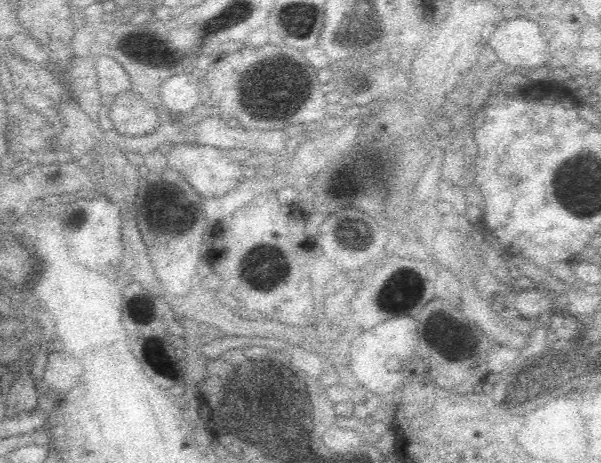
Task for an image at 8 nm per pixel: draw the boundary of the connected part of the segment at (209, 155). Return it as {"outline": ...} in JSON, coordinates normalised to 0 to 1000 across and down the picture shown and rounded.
{"outline":[[[300,307],[283,324],[286,363],[296,363],[303,380],[319,397],[333,423],[373,423],[393,406],[403,389],[403,371],[393,354],[383,354],[363,320]]]}

